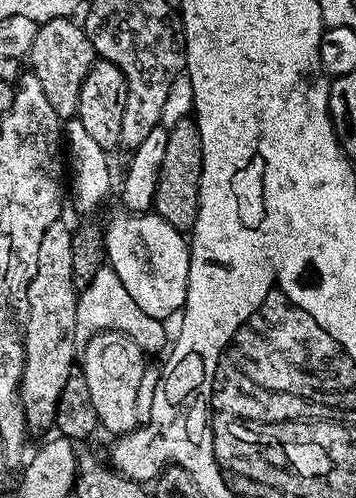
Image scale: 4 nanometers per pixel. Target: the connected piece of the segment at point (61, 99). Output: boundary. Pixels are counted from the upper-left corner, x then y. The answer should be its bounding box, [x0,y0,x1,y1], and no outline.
[26,17,98,121]

